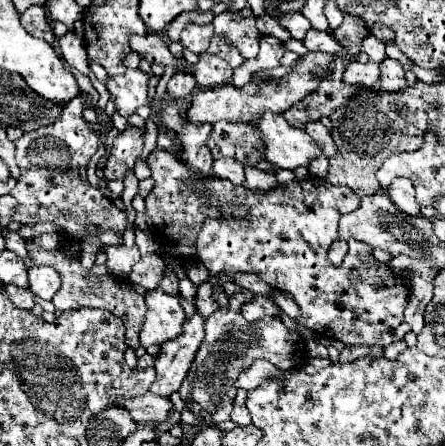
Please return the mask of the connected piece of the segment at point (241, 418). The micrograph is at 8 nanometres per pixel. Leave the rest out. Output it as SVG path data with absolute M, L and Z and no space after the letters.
M237 390L235 400L233 400L233 414L231 414L231 420L233 420L235 424L239 424L239 426L251 424L251 420L249 420L249 410L245 408L245 396L247 396L245 390Z

